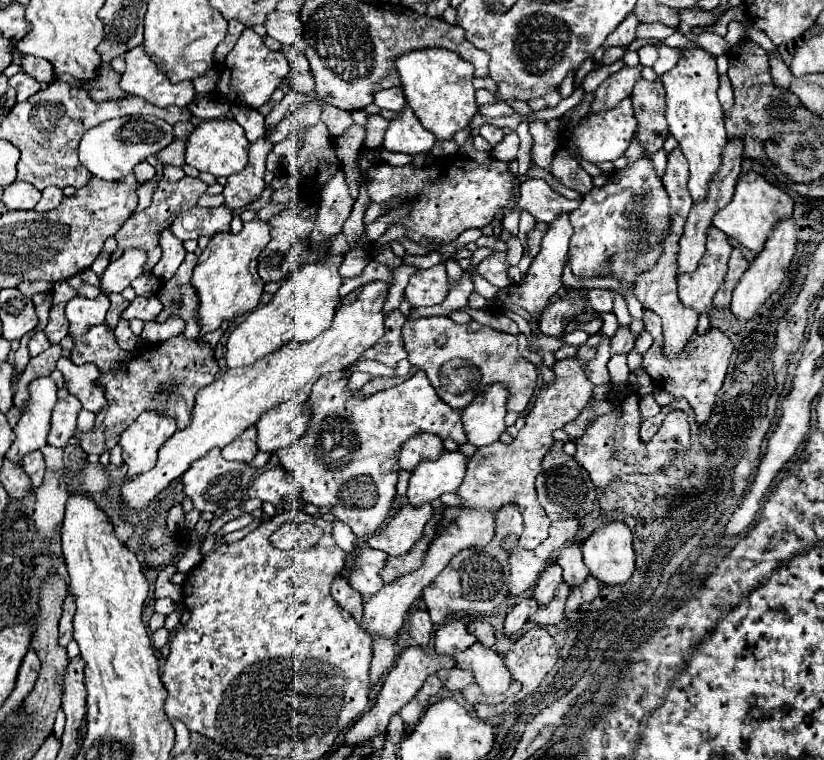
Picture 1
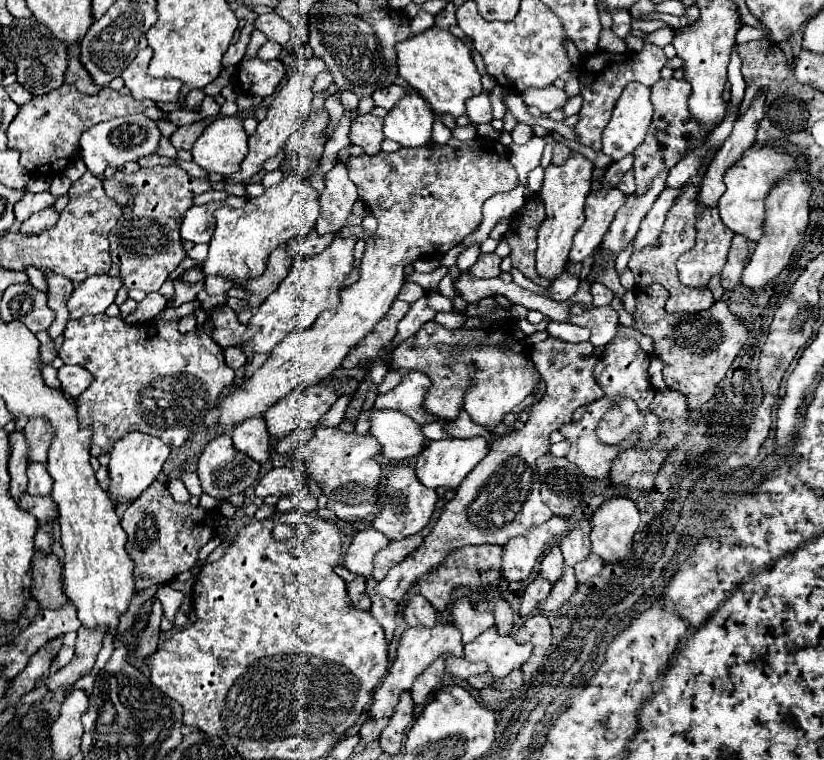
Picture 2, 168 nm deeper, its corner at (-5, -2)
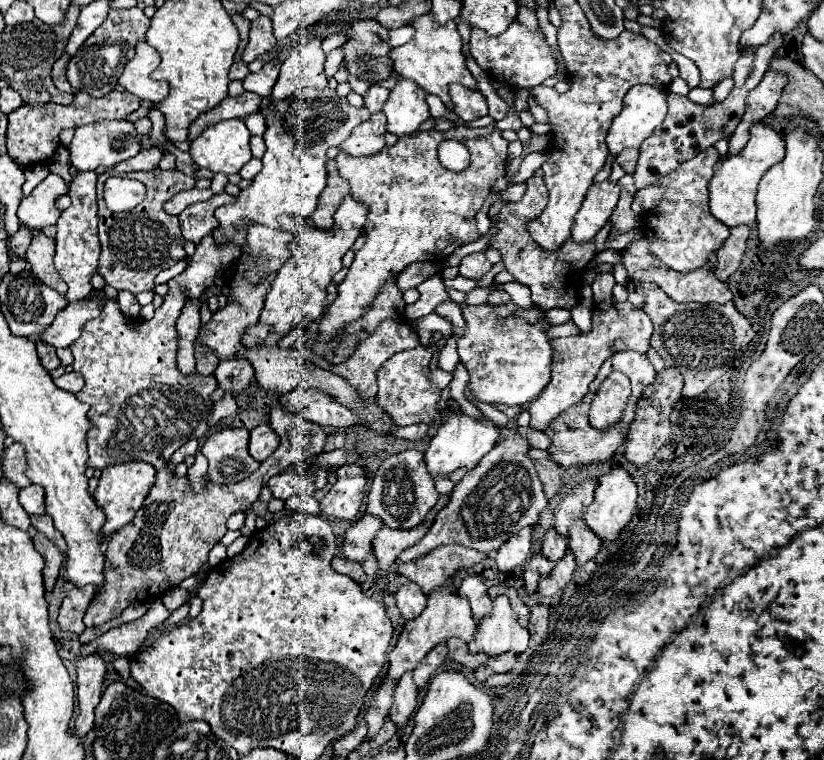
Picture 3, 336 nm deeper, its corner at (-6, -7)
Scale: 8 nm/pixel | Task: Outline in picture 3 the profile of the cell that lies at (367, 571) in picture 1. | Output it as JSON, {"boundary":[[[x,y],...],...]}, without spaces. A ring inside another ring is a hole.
{"boundary":[[[363,514],[355,524],[351,524],[343,536],[341,552],[345,558],[363,562],[365,556],[371,552],[371,542],[377,530],[383,526],[383,520],[373,514]]]}

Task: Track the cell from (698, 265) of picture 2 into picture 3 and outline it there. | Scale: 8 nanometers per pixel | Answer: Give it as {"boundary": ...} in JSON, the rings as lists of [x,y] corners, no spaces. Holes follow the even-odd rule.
{"boundary":[[[711,146],[705,152],[699,152],[695,158],[687,160],[673,172],[665,174],[657,186],[665,188],[663,200],[651,208],[645,210],[639,216],[639,228],[643,236],[649,240],[649,252],[659,258],[665,266],[677,270],[677,272],[689,272],[693,268],[699,268],[707,262],[709,252],[717,250],[723,240],[729,236],[729,228],[721,224],[711,212],[709,212],[709,190],[707,184],[713,176],[713,164],[719,160],[719,152]]]}

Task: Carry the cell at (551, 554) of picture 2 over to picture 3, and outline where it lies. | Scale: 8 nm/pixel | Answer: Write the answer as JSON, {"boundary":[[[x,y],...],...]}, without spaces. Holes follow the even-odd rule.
{"boundary":[[[551,528],[543,538],[541,550],[555,564],[555,560],[559,560],[559,556],[563,556],[567,550],[567,538],[563,538],[559,532],[555,532],[555,528]]]}

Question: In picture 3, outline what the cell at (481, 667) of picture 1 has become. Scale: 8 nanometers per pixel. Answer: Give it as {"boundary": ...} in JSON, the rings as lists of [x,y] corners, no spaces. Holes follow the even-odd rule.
{"boundary":[[[505,594],[493,600],[493,610],[479,622],[479,628],[469,642],[471,652],[485,652],[487,656],[513,650],[521,654],[527,650],[529,630],[517,622],[517,614]]]}

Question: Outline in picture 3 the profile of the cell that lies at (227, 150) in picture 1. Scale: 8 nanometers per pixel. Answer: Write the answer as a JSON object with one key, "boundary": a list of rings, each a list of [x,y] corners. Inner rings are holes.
{"boundary":[[[241,118],[223,120],[191,142],[191,158],[197,166],[211,172],[235,174],[251,160],[251,132]]]}

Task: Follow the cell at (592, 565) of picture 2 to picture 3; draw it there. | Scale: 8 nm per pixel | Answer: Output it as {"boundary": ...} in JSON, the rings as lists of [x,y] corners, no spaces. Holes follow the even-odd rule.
{"boundary":[[[579,518],[579,520],[573,520],[569,526],[569,548],[575,554],[577,564],[583,566],[599,552],[601,538],[585,524],[585,520]]]}

